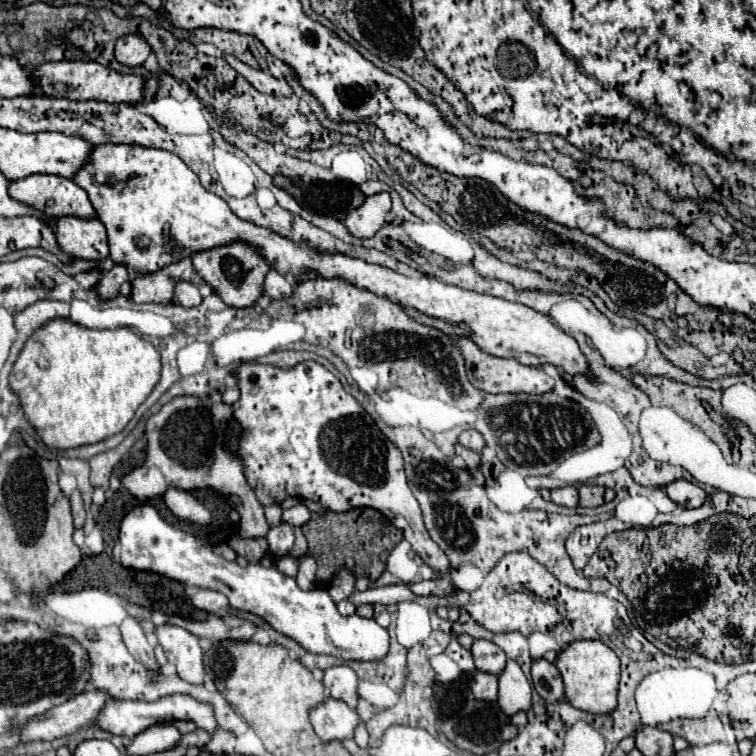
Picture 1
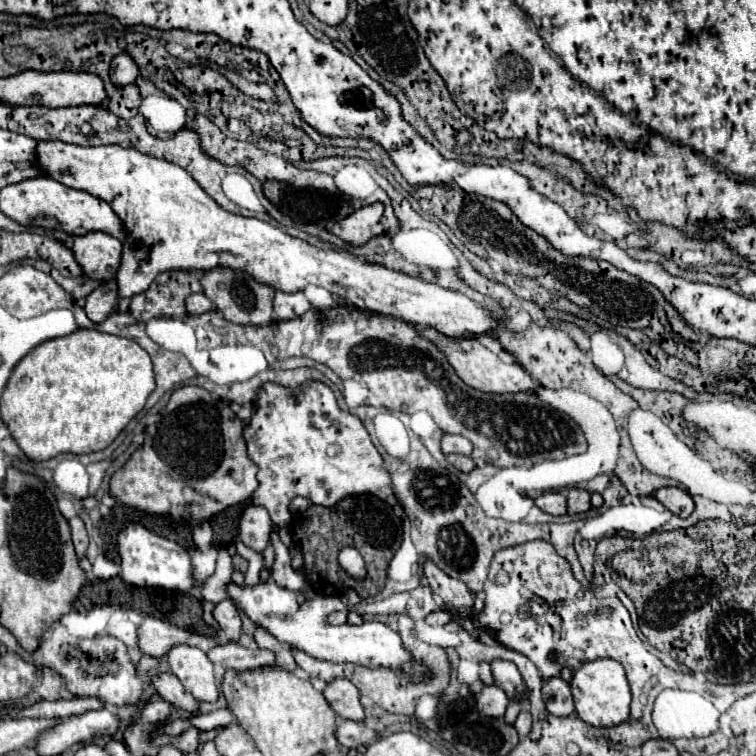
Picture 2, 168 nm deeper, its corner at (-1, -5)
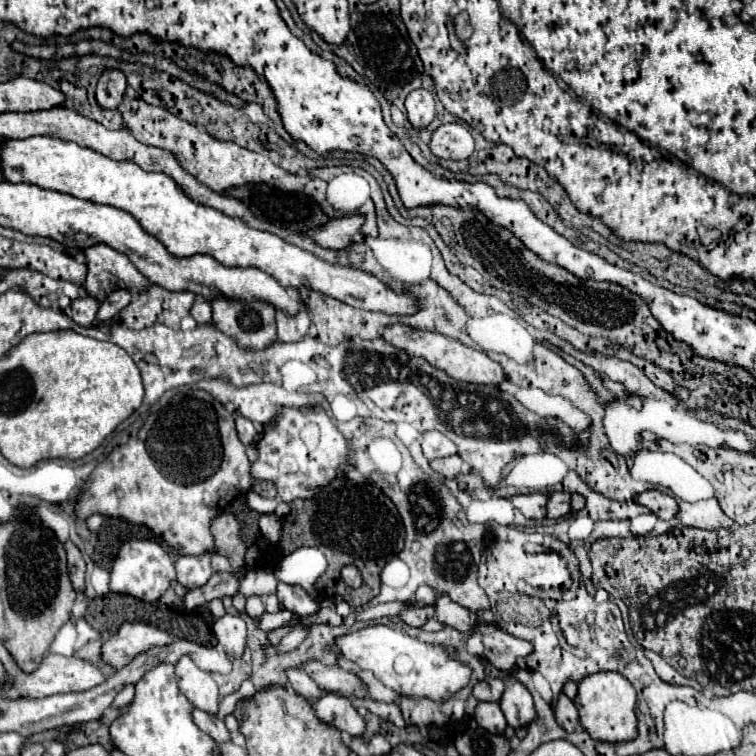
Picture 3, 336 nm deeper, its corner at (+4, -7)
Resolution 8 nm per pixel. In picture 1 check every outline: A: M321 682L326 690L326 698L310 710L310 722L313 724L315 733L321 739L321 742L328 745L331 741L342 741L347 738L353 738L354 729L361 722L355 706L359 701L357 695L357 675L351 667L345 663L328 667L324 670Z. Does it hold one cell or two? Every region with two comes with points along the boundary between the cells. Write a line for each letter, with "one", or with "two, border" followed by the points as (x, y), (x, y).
A: two, border (327, 695), (342, 700), (354, 708)

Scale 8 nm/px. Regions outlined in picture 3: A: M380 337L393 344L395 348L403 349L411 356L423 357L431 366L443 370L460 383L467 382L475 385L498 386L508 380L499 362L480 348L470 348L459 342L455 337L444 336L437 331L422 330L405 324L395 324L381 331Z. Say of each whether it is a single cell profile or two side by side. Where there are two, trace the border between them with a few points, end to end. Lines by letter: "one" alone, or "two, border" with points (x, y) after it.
A: one

